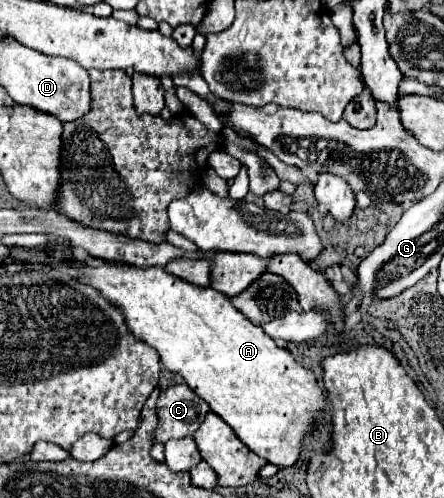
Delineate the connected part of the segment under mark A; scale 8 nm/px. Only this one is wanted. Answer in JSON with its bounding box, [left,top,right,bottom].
[72,263,326,469]

